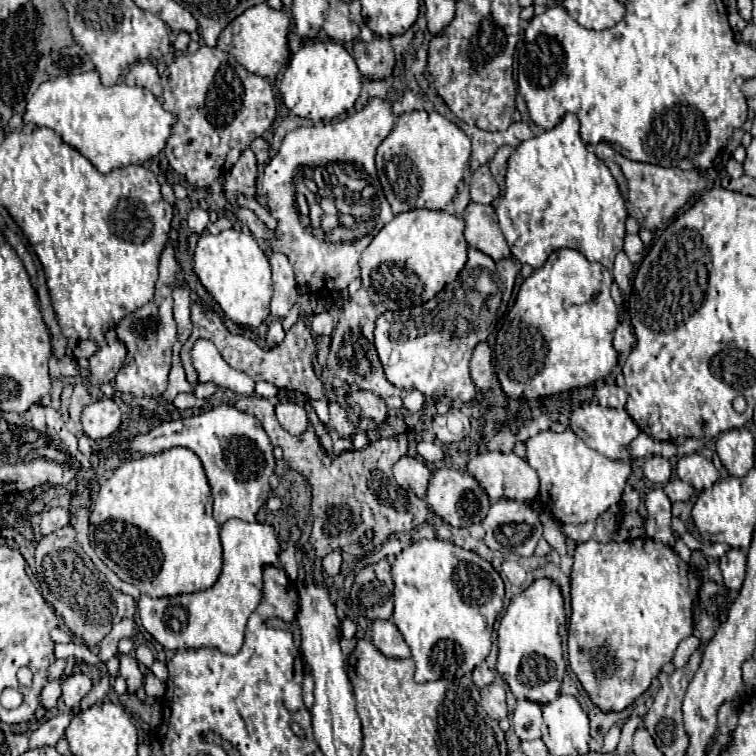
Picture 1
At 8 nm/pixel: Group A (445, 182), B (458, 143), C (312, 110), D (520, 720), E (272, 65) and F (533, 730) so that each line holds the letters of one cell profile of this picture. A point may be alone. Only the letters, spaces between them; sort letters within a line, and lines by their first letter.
A B
C
D F
E

